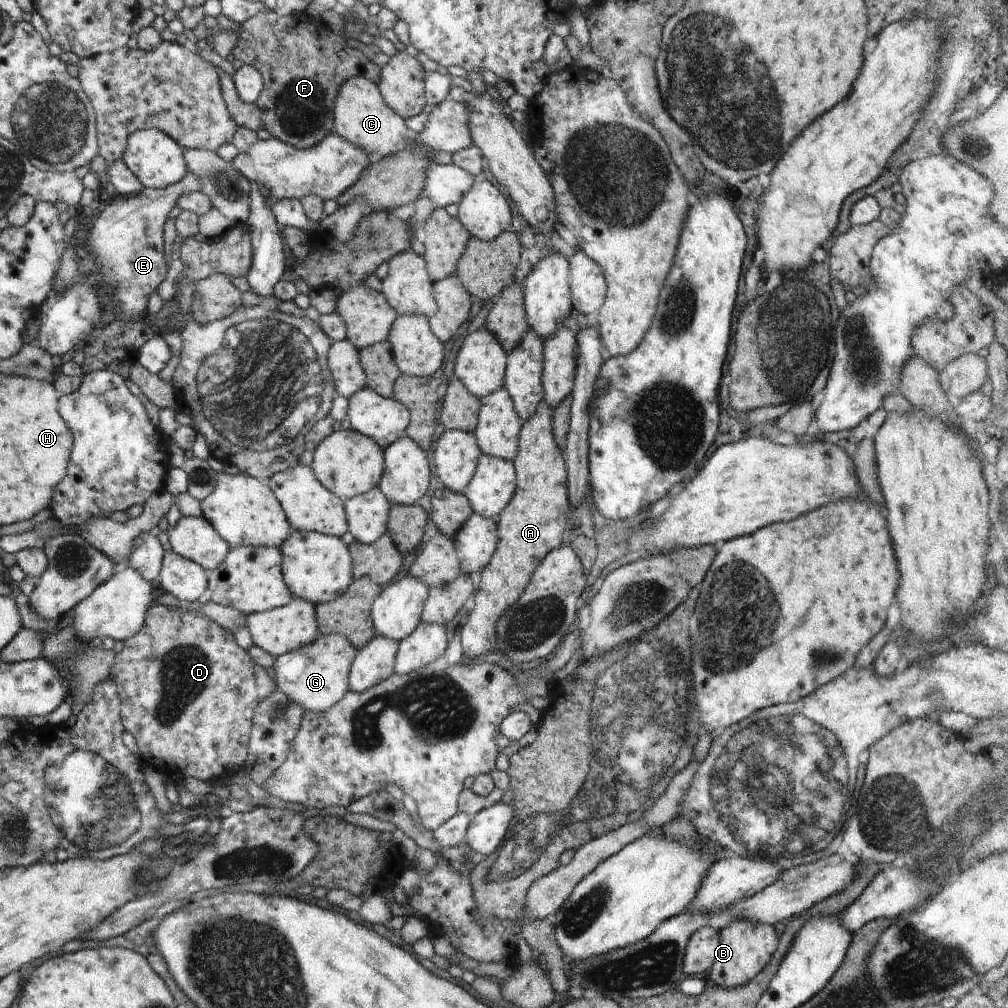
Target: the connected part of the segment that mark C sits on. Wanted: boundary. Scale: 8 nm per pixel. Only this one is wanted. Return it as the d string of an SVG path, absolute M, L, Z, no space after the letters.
M355 76L340 84L334 105L334 131L350 144L360 146L369 157L386 158L415 136L416 132L409 129L404 121L388 108L377 84L371 80Z

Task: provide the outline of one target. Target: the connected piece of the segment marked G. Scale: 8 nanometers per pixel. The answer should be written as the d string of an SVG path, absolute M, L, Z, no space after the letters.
M342 634L321 635L312 644L275 657L275 682L290 700L308 712L328 712L349 690L349 670L356 656L350 640Z

